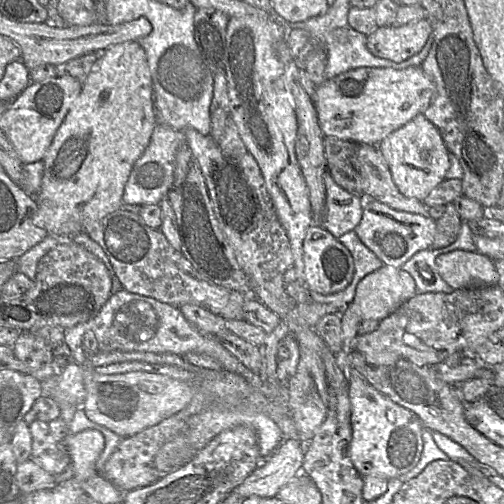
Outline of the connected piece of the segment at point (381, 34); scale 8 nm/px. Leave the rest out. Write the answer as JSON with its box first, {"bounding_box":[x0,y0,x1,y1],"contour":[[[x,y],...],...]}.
{"bounding_box":[366,18,433,63],"contour":[[[428,18],[402,26],[378,27],[367,36],[366,46],[374,56],[400,63],[423,49],[433,27]]]}

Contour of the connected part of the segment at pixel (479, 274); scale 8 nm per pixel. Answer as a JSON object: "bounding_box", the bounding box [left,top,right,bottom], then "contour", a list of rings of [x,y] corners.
{"bounding_box":[436,251,499,290],"contour":[[[479,251],[441,254],[436,258],[436,266],[442,279],[454,290],[496,285],[499,280],[494,260]]]}

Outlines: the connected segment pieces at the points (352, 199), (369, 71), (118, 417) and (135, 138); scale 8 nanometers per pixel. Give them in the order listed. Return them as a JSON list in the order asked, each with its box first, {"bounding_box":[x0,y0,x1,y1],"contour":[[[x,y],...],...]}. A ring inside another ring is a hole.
[{"bounding_box":[315,171,365,239],"contour":[[[327,171],[324,174],[324,184],[325,211],[322,219],[315,222],[320,222],[325,229],[339,239],[359,225],[364,212],[365,197],[338,185]]]},{"bounding_box":[315,66,435,145],"contour":[[[412,66],[404,69],[394,68],[373,68],[373,67],[360,67],[344,72],[332,79],[327,79],[321,85],[315,85],[315,109],[318,115],[320,128],[324,136],[333,136],[344,141],[351,141],[357,144],[378,145],[386,136],[393,131],[399,129],[415,116],[429,107],[435,97],[435,86],[431,79],[425,74],[421,66]]]},{"bounding_box":[83,364,195,437],"contour":[[[90,364],[83,366],[86,390],[83,409],[87,417],[121,437],[134,435],[182,411],[193,399],[195,384],[146,371],[122,374],[99,374]]]},{"bounding_box":[34,41,157,239],"contour":[[[129,41],[113,45],[99,54],[97,62],[93,65],[92,71],[82,85],[80,95],[72,103],[63,123],[56,132],[53,142],[49,147],[43,159],[44,173],[40,191],[34,196],[37,203],[36,224],[43,227],[49,235],[58,239],[71,239],[73,236],[85,232],[88,224],[100,220],[110,213],[120,209],[123,206],[123,194],[126,183],[132,171],[135,162],[142,156],[149,145],[151,136],[157,124],[156,112],[154,107],[154,88],[147,61],[147,55],[138,41]]]}]

